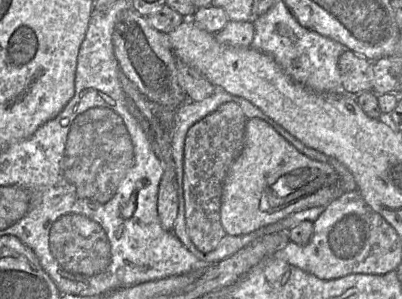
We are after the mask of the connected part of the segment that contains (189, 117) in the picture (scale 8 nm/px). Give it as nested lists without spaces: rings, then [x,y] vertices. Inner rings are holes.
[[[216,89],[211,96],[207,97],[206,99],[200,102],[187,101],[186,103],[184,103],[183,105],[175,109],[173,125],[171,128],[171,153],[172,153],[172,160],[174,163],[175,174],[176,174],[177,193],[178,193],[179,203],[181,203],[181,196],[183,196],[184,144],[185,144],[186,134],[189,128],[196,122],[200,121],[204,117],[216,111],[217,108],[223,103],[235,102],[239,105],[238,101],[234,101],[234,98],[235,98],[234,95],[229,94],[228,92],[222,89]]]

